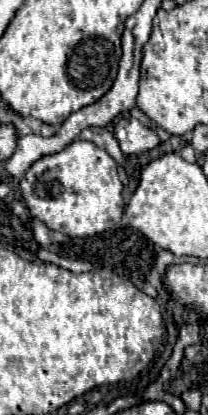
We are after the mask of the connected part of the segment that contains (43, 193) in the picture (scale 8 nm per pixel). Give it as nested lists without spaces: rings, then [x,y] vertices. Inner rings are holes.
[[[75,140],[65,150],[39,158],[21,178],[21,194],[23,190],[31,216],[45,222],[49,230],[71,238],[85,238],[117,228],[125,210],[123,184],[115,160],[109,152],[87,140]]]

